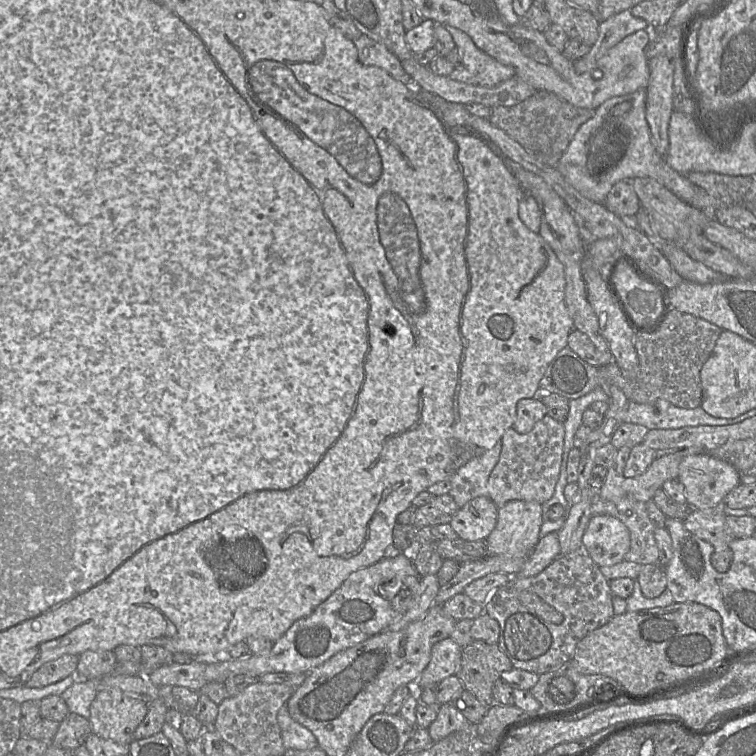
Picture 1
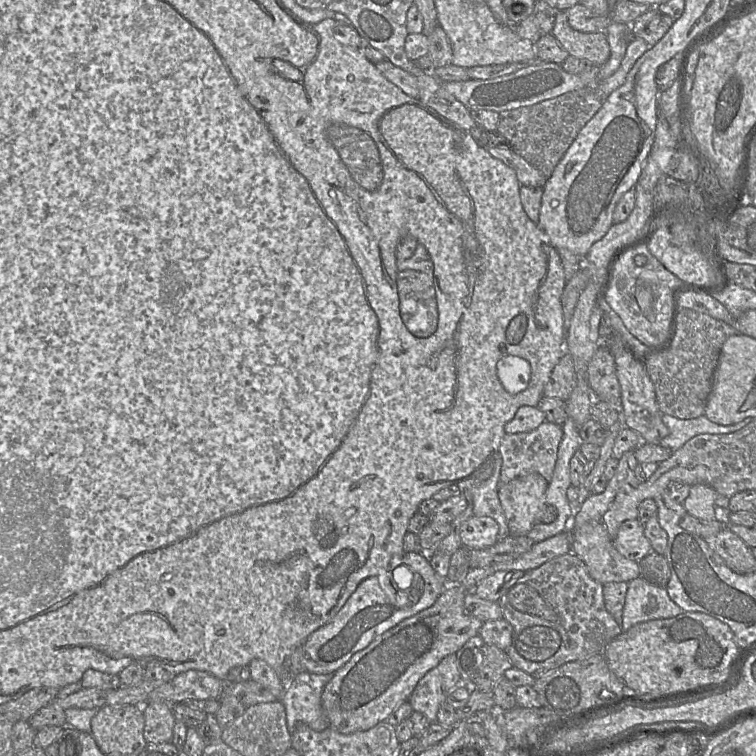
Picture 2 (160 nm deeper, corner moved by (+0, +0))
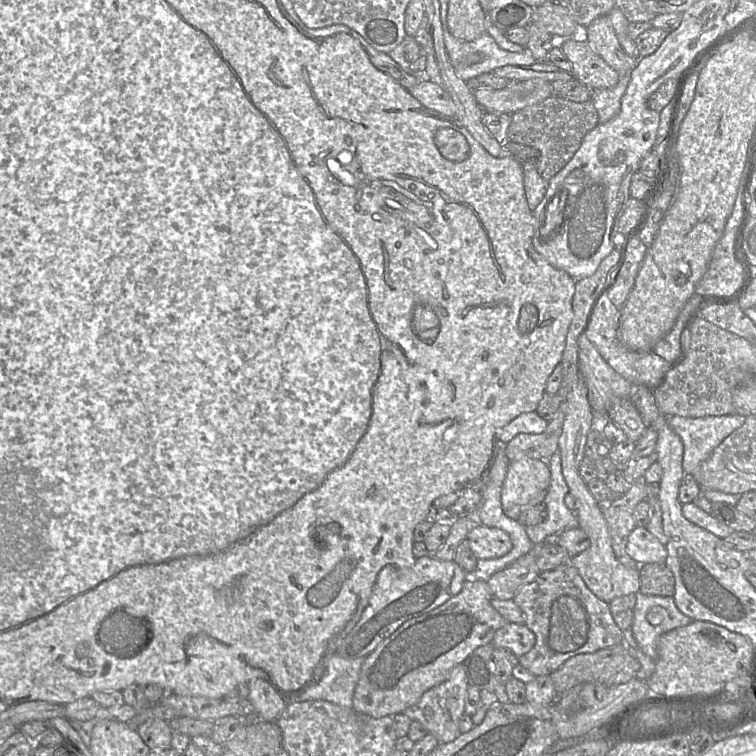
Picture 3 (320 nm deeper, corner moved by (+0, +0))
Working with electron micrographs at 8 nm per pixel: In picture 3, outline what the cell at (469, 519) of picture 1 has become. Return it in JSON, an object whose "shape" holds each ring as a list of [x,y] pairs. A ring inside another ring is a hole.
{"shape":[[[476,524],[467,535],[466,540],[477,559],[495,559],[509,553],[513,547],[507,532]]]}

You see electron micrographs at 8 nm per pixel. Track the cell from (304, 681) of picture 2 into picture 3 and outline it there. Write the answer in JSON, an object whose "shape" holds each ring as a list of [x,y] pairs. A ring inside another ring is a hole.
{"shape":[[[334,653],[327,659],[319,682],[306,689],[293,702],[324,700],[351,708],[363,661],[364,658],[350,659]]]}

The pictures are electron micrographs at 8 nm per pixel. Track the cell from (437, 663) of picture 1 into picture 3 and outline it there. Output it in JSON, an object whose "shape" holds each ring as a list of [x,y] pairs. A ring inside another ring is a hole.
{"shape":[[[458,664],[451,670],[447,680],[426,691],[418,703],[405,709],[402,713],[412,721],[420,722],[428,733],[436,737],[439,744],[452,742],[460,735],[459,720],[464,715],[468,687],[463,664]]]}

